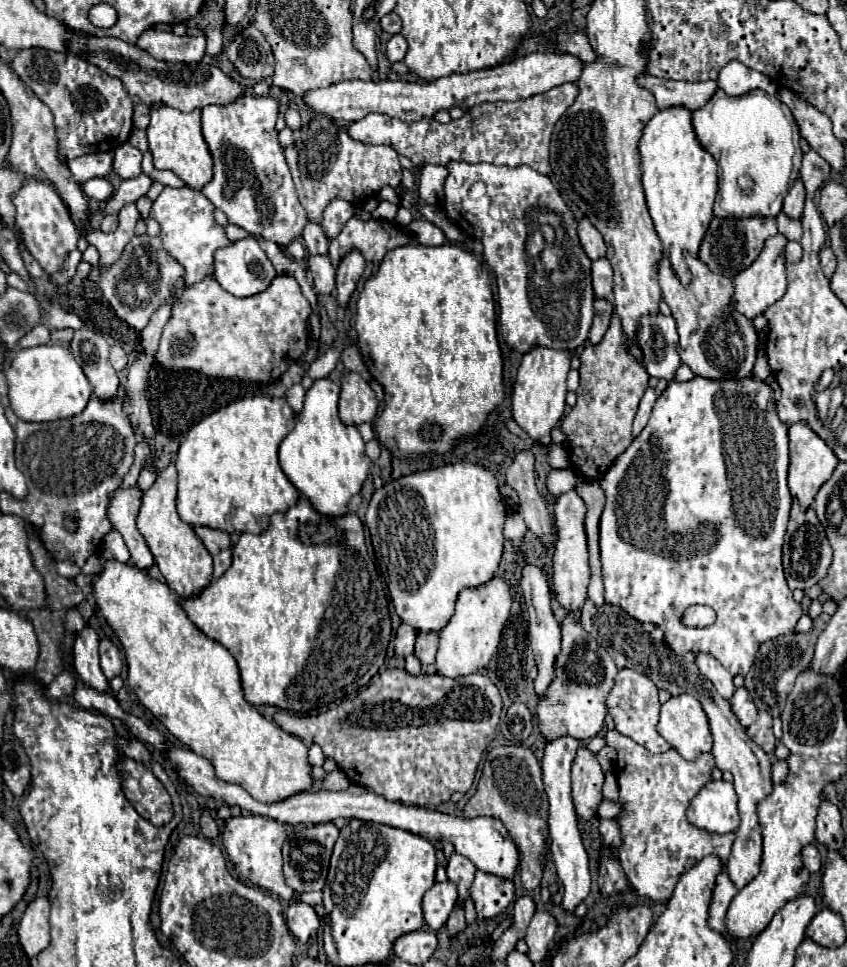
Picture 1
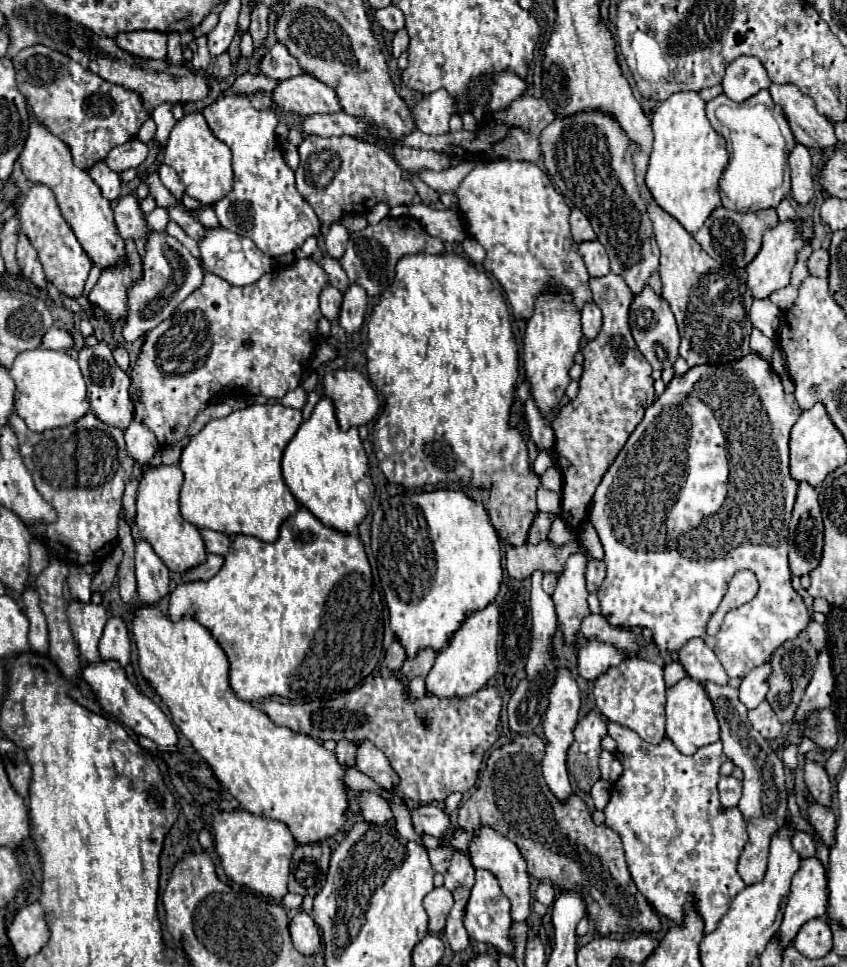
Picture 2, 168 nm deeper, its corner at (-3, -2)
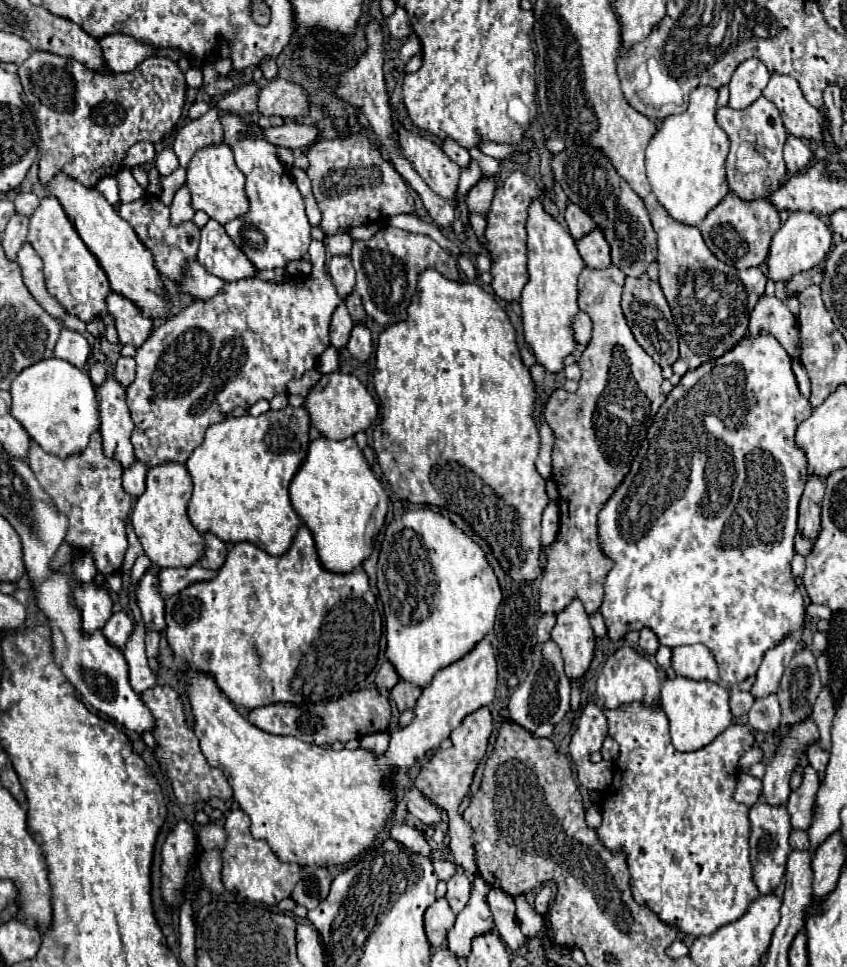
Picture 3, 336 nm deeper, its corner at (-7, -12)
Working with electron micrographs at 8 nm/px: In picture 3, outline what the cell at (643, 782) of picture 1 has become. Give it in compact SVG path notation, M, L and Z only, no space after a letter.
M624 708L624 712L606 712L608 718L608 736L620 746L620 760L616 760L614 764L614 780L610 784L608 790L604 790L602 798L600 798L600 812L602 812L602 826L596 830L602 844L608 850L622 850L630 868L630 886L632 886L632 896L638 904L646 904L660 920L664 920L666 924L674 924L678 926L682 932L686 932L692 938L700 938L700 936L710 936L714 934L718 928L736 922L746 910L748 904L752 900L756 900L760 896L756 884L752 882L752 866L748 860L748 808L744 804L738 804L732 796L734 796L734 786L736 786L736 764L740 760L740 756L752 748L754 744L754 736L750 734L750 728L744 724L730 724L714 742L710 742L708 746L696 750L696 752L676 752L670 736L668 736L668 718L664 716L664 712L658 708Z

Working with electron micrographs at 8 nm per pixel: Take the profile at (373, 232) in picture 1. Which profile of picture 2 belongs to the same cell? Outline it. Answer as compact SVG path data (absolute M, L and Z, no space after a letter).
M390 216L390 218L384 218L376 226L366 226L364 230L350 234L348 248L346 248L346 254L342 256L340 264L346 270L346 274L348 274L352 284L362 286L368 296L378 298L392 284L392 278L396 276L396 270L394 270L396 262L402 256L420 254L420 252L442 254L444 252L444 244L440 248L440 238L430 236L416 218L410 218L410 216L394 218L394 216Z

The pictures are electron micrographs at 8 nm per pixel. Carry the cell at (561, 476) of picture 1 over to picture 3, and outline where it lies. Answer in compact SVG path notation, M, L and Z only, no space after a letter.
M426 268L420 272L416 282L416 298L406 308L406 318L402 322L390 324L384 328L378 336L378 348L376 348L376 370L374 370L374 388L382 404L382 422L374 428L372 436L372 448L376 452L376 458L382 466L382 472L386 480L392 486L392 492L400 500L408 500L412 504L432 504L448 508L450 512L460 514L470 522L474 532L490 542L492 552L498 556L500 566L510 574L510 578L518 582L530 582L540 574L540 556L542 556L542 544L540 544L540 518L542 510L550 502L546 492L546 480L536 472L536 458L540 448L538 428L532 420L534 410L534 384L530 378L530 370L520 360L520 350L516 344L516 330L508 318L508 314L502 310L502 306L494 300L492 294L488 294L482 286L476 282L456 282L446 276L442 276L434 268Z

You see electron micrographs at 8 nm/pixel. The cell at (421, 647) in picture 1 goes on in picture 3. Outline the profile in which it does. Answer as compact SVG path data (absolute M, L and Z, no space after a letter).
M400 680L400 682L390 690L392 700L396 702L396 706L398 706L400 712L404 712L404 710L408 710L408 708L414 708L416 702L418 702L418 698L420 698L420 692L422 692L420 686L414 686L414 684L404 682L404 680Z

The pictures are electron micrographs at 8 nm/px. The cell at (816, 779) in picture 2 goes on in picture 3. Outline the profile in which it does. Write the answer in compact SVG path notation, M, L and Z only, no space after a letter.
M812 744L812 746L808 746L806 756L808 756L810 766L816 770L818 780L824 780L824 770L826 770L826 764L828 764L828 752L820 750L818 744Z

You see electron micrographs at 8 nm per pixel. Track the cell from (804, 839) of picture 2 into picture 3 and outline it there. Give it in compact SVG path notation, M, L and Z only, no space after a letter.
M792 830L790 834L790 846L792 850L808 850L810 848L810 840L808 840L808 834L804 830Z

